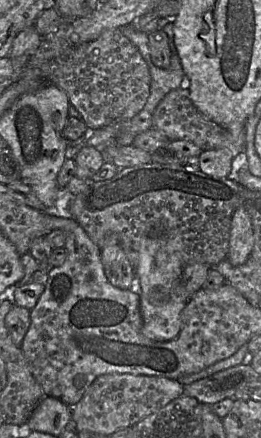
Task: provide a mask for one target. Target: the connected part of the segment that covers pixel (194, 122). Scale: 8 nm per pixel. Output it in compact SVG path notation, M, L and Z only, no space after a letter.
M182 86L178 89L171 90L165 97L159 102L157 107L154 110L152 118L152 127L163 132L170 141L173 140L186 140L196 144L201 150L210 150L210 149L225 149L230 155L234 158L242 152L245 152L245 127L241 129L227 129L219 124L213 122L204 116L193 104L189 90L187 86Z

